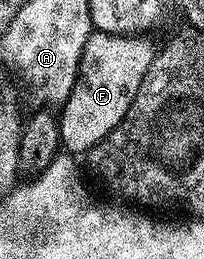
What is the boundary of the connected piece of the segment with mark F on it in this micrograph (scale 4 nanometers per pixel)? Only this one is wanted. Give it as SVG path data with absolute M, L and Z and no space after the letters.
M99 30L89 36L81 71L59 111L61 146L70 156L81 157L92 151L124 121L155 56L154 50L139 42Z

